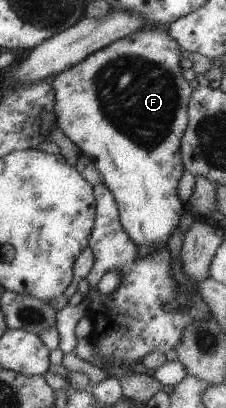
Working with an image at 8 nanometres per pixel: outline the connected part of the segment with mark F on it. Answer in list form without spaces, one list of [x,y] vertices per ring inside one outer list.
[[[138,29],[61,70],[50,85],[57,114],[56,127],[79,147],[80,154],[91,158],[101,174],[102,184],[113,196],[123,232],[137,248],[152,247],[149,254],[166,248],[169,236],[184,213],[183,204],[177,198],[177,180],[184,170],[179,138],[187,125],[187,102],[192,89],[181,75],[181,52],[167,36],[167,29]]]

